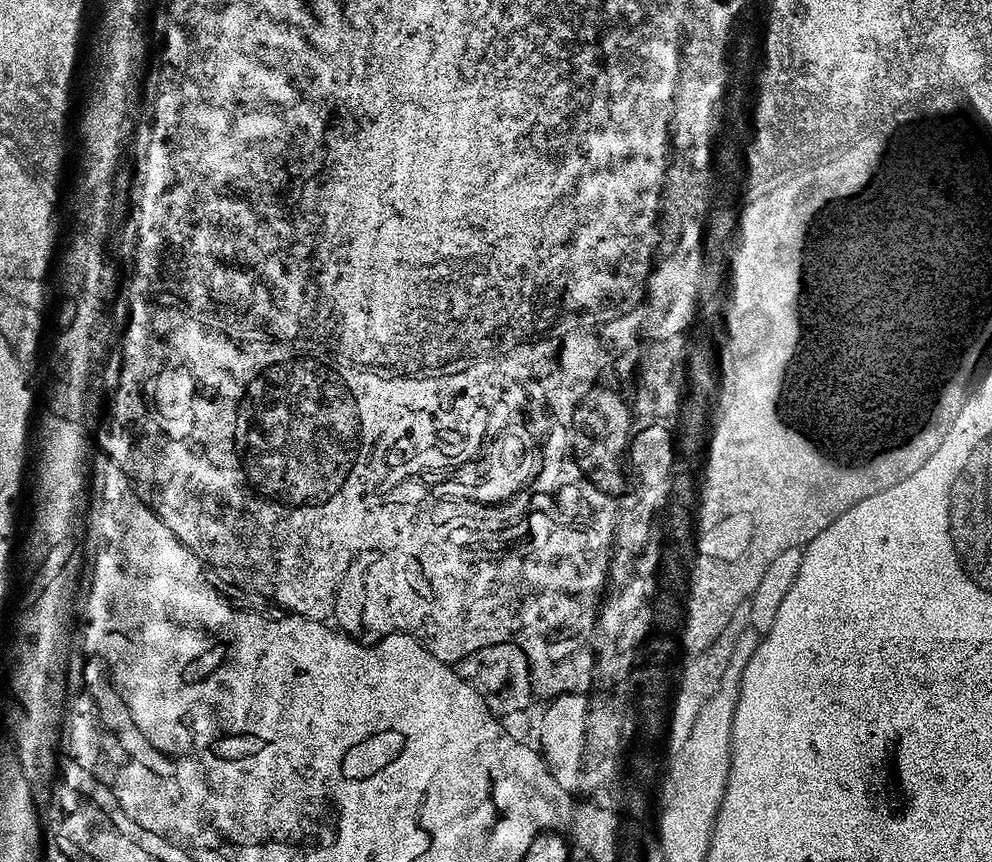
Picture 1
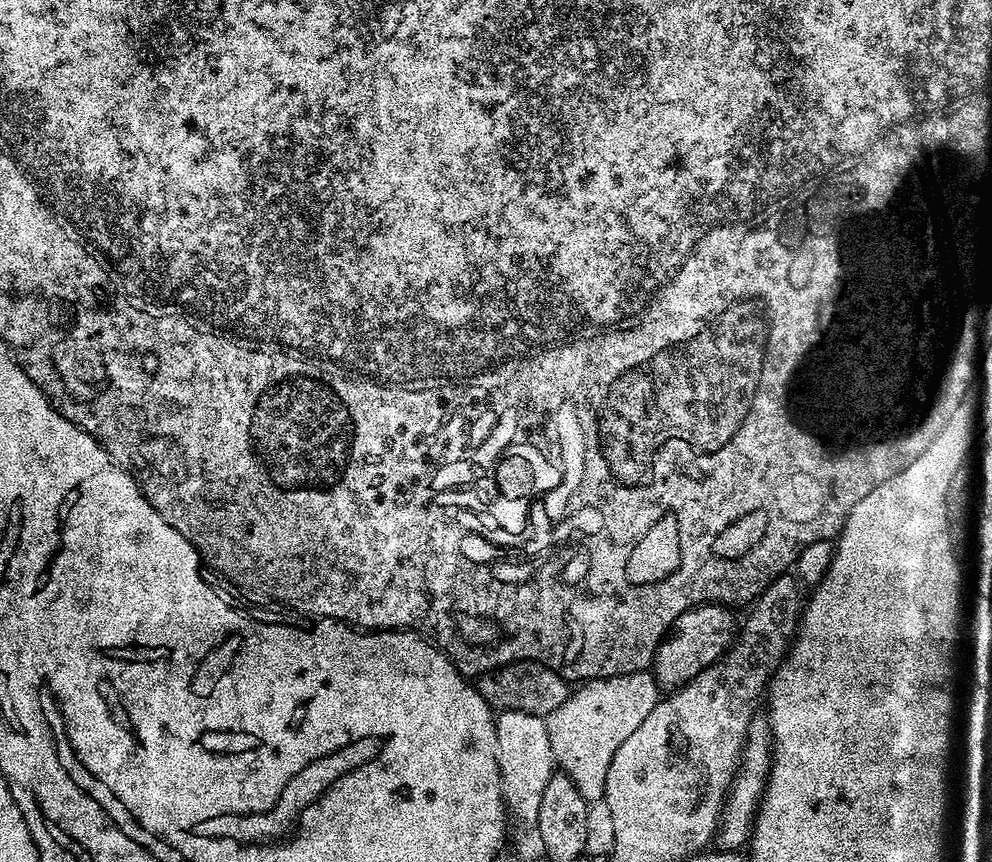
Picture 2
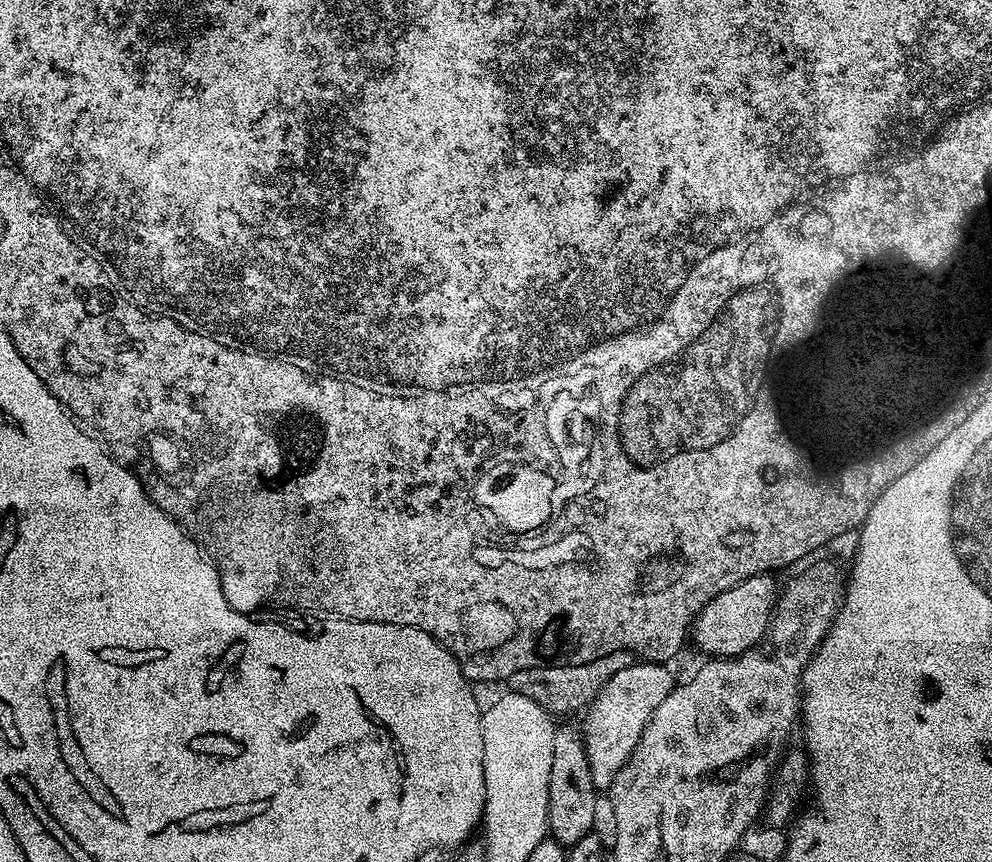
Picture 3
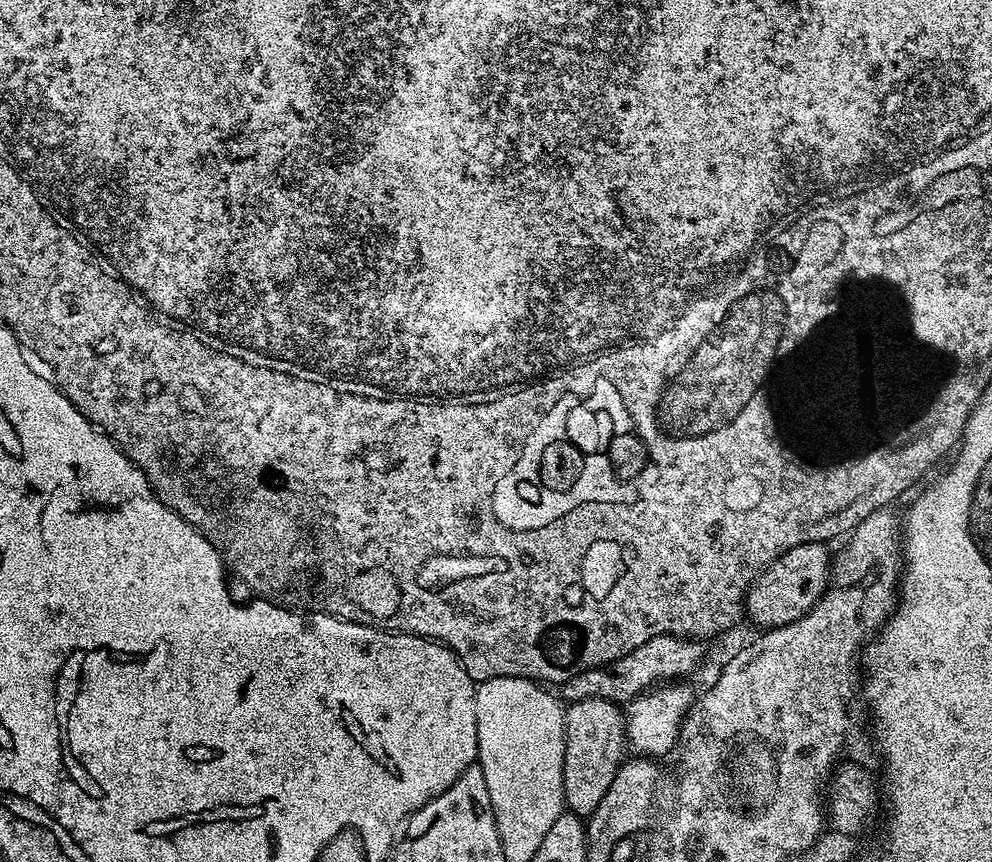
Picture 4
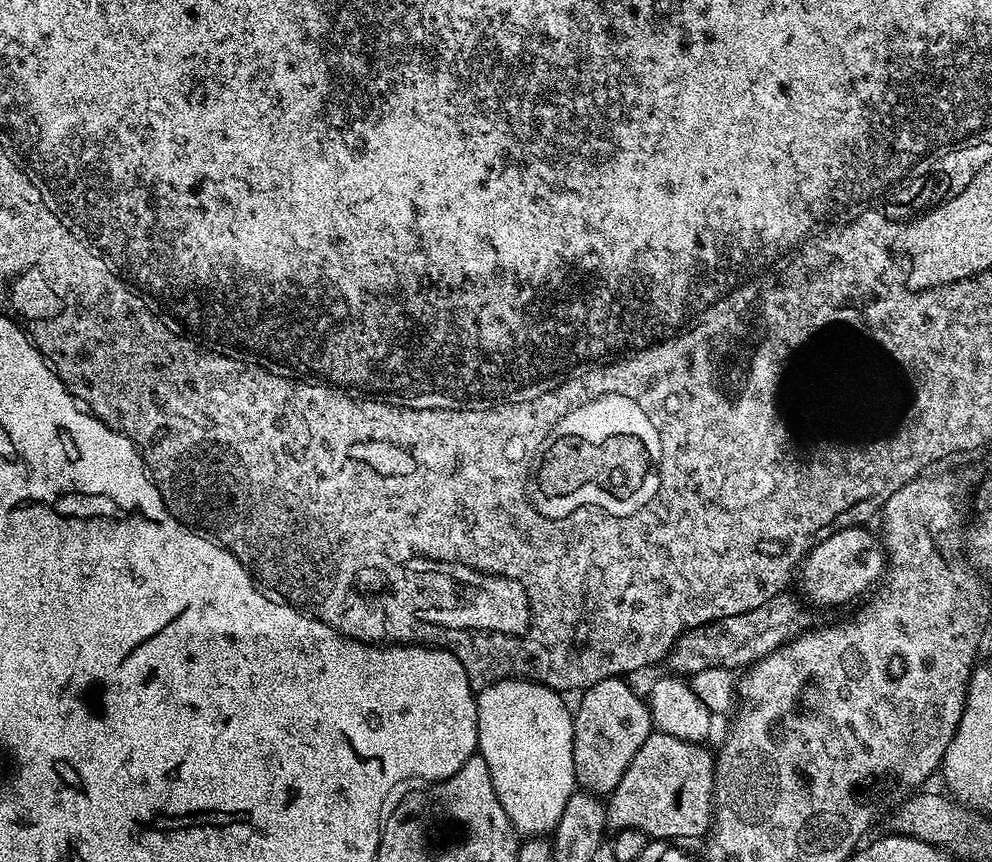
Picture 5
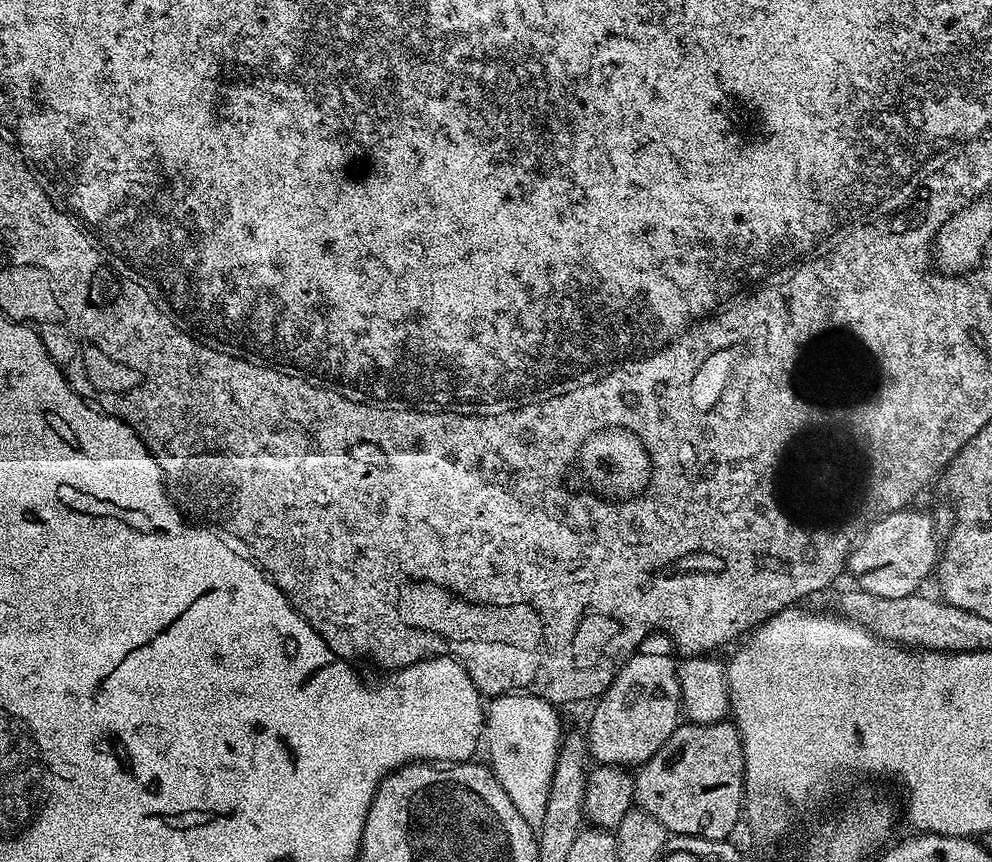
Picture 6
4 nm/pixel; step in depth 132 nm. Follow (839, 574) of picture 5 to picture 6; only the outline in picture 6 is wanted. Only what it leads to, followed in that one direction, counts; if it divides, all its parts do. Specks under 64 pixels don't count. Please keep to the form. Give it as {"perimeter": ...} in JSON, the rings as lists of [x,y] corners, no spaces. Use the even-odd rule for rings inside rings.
{"perimeter":[[[901,510],[892,512],[867,525],[864,537],[856,549],[848,552],[847,571],[857,580],[859,587],[878,598],[906,598],[929,575],[935,573],[942,555],[941,537],[936,537],[936,524],[928,512]]]}

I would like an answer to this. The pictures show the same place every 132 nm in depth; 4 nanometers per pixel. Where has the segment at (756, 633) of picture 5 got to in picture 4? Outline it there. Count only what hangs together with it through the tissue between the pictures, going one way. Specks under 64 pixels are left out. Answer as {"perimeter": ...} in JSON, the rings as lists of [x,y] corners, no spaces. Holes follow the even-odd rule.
{"perimeter":[[[682,636],[650,638],[650,642],[638,646],[638,650],[618,658],[608,667],[591,668],[585,672],[574,674],[564,681],[562,686],[570,686],[570,682],[572,684],[578,682],[578,684],[586,684],[588,688],[604,688],[604,692],[592,690],[588,694],[582,694],[582,700],[586,698],[602,698],[624,706],[661,682],[676,682],[681,678],[688,678],[684,676],[690,675],[699,666],[700,659],[704,656],[704,648],[700,644],[703,643]]]}

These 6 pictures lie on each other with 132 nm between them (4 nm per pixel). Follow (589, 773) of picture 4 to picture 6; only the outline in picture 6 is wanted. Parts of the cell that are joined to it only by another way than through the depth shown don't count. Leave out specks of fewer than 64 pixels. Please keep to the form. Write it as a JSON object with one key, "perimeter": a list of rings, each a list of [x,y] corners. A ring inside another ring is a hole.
{"perimeter":[[[641,650],[624,663],[622,670],[618,670],[614,682],[610,682],[607,690],[595,701],[596,709],[588,720],[588,728],[586,727],[588,755],[596,764],[639,766],[658,754],[666,738],[670,738],[670,734],[674,734],[674,730],[682,723],[677,667],[675,659],[672,661],[660,652]]]}

